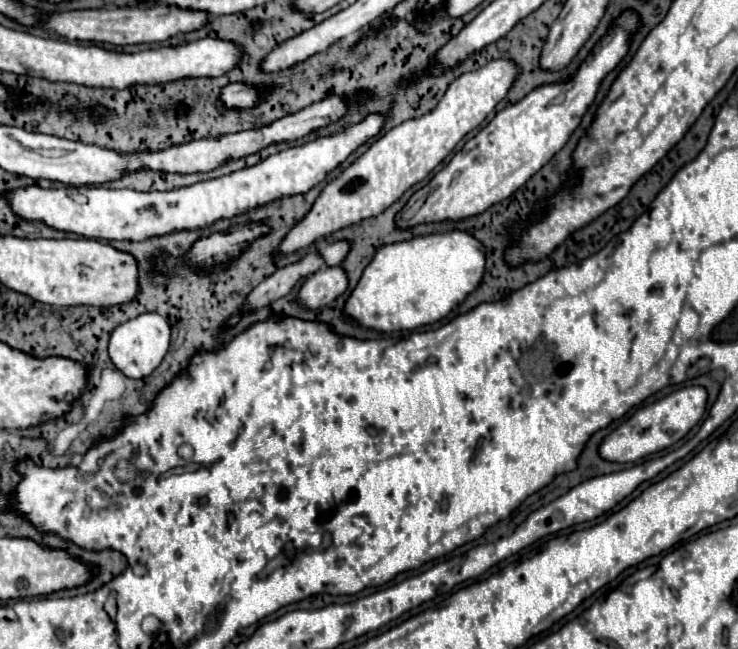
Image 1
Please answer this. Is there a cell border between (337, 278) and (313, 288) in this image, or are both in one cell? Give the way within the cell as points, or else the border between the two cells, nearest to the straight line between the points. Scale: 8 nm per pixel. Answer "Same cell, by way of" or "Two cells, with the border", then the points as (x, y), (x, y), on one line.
Same cell, by way of (328, 274)

